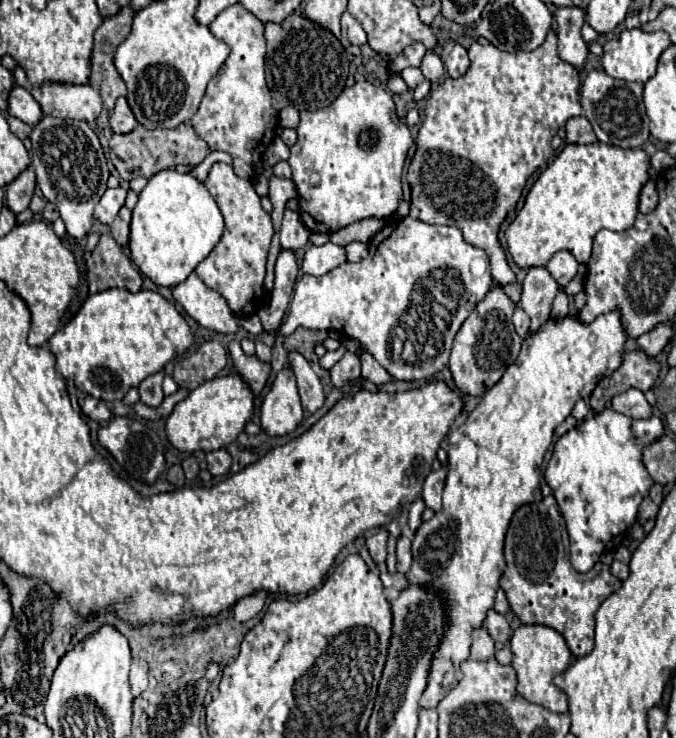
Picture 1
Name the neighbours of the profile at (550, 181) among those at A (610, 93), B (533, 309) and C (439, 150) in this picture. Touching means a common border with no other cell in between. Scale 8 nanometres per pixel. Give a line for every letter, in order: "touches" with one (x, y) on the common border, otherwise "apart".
A: touches (619, 145)
B: touches (537, 265)
C: touches (550, 159)

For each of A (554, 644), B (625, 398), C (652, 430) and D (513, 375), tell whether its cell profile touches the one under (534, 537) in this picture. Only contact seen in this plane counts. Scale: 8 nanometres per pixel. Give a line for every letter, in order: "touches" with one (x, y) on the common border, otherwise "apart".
A: touches (553, 629)
B: apart
C: touches (569, 540)
D: touches (504, 536)

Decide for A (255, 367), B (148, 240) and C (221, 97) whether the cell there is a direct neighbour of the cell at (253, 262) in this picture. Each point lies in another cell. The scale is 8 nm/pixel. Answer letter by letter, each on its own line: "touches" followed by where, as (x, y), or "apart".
A: apart
B: touches (223, 223)
C: touches (238, 175)

